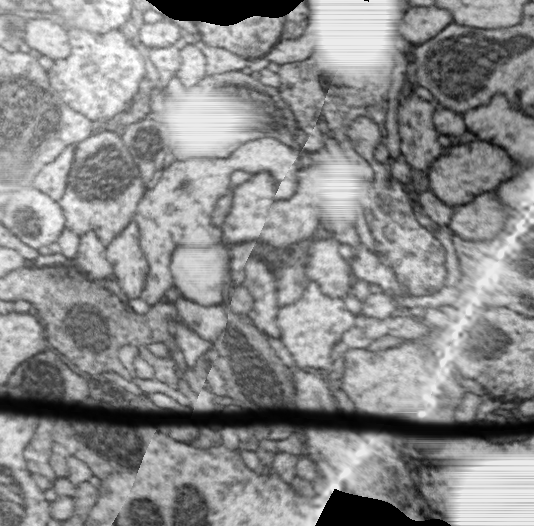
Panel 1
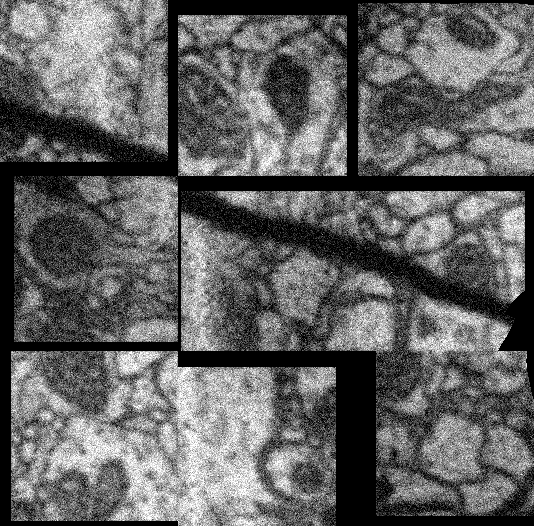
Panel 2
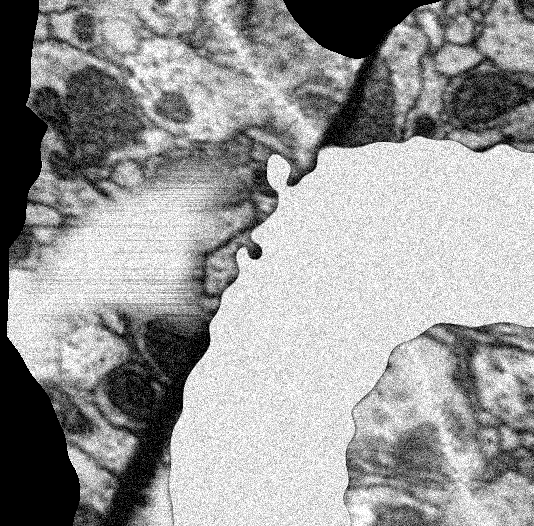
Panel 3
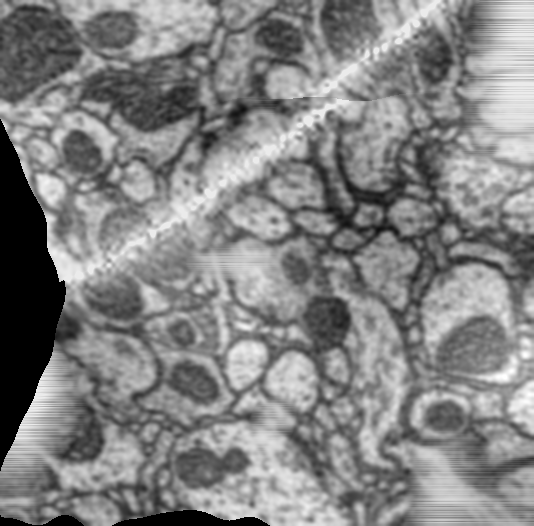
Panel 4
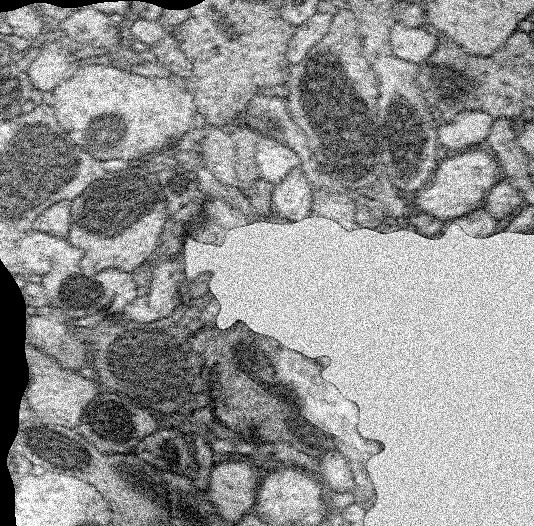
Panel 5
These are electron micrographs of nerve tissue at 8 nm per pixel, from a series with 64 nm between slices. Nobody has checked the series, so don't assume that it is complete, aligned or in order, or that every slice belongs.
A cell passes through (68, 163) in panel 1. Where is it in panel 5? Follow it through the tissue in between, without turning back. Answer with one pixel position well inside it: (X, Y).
(55, 220)

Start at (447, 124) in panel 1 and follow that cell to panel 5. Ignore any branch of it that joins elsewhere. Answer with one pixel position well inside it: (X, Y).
(471, 128)

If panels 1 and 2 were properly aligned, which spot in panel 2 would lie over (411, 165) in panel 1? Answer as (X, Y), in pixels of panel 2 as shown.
(382, 169)

